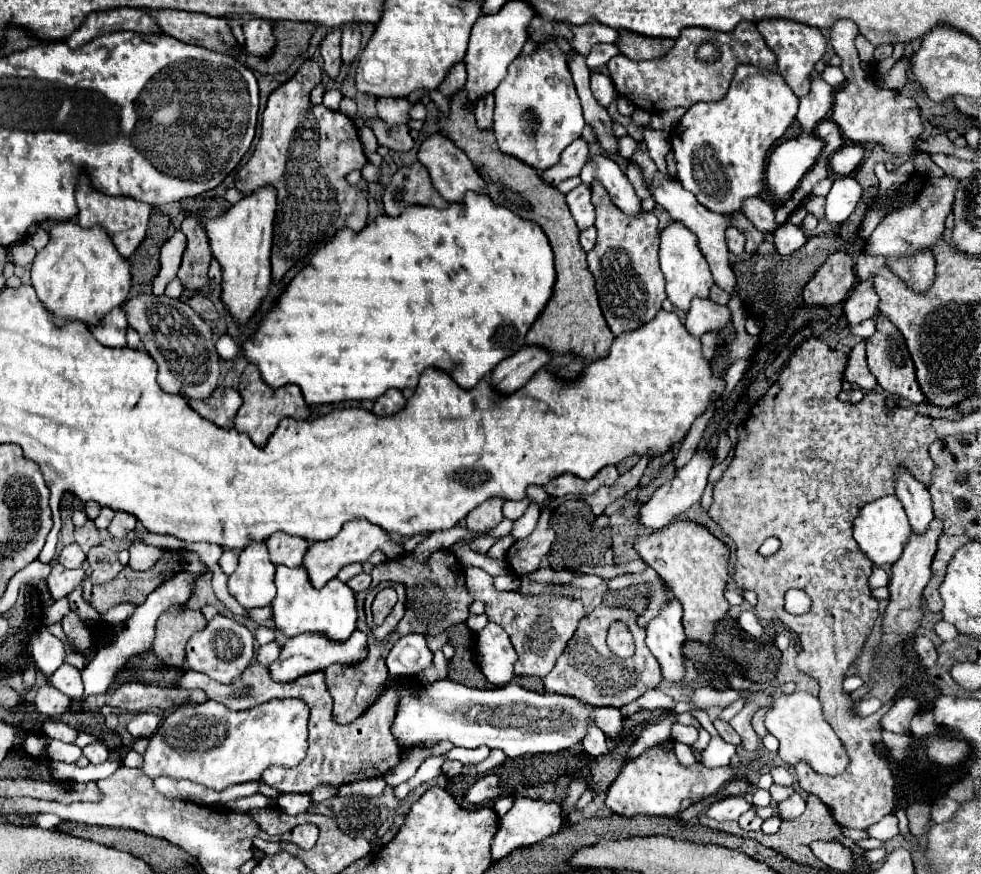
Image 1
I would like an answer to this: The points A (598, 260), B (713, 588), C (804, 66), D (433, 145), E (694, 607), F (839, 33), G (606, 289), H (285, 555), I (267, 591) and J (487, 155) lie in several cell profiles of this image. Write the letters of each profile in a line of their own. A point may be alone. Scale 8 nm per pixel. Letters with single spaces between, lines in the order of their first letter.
A G
B E
C
D
F
H
I
J

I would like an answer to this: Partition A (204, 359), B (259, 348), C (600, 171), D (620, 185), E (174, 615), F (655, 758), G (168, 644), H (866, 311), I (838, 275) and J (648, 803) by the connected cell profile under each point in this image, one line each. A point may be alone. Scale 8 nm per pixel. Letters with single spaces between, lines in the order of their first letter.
A
B
C D
E G
F J
H
I

